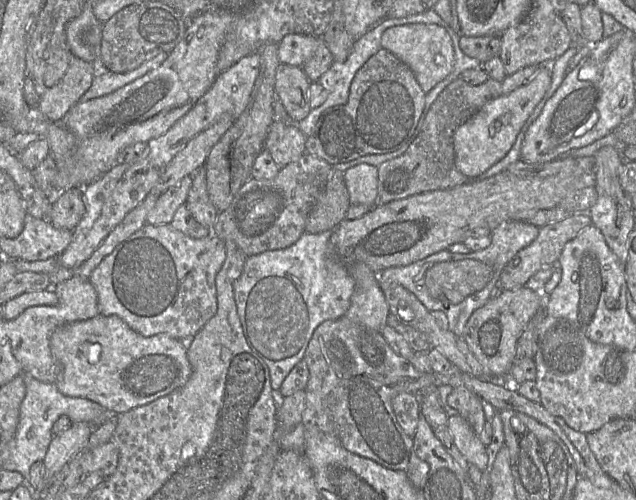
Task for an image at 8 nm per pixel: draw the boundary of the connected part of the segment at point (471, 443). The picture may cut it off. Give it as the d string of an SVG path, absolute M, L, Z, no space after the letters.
M449 416L448 428L460 453L471 465L484 471L488 462L486 446L470 424L461 416Z

